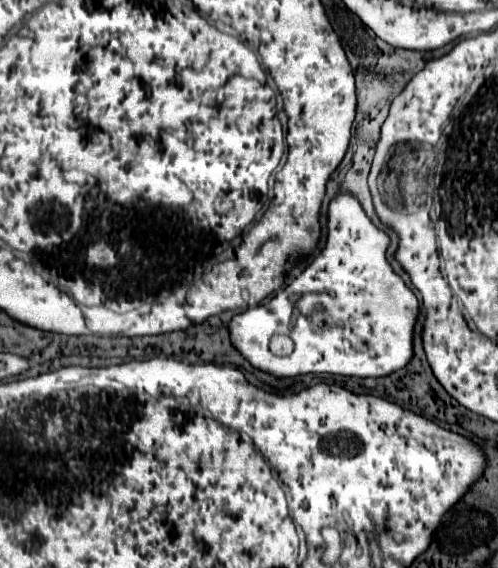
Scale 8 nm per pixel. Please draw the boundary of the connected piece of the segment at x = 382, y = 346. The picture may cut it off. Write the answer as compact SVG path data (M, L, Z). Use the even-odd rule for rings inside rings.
M338 191L328 205L328 235L326 245L290 285L277 291L269 303L238 313L228 323L230 343L242 353L242 357L258 371L276 379L300 377L308 373L330 373L344 377L384 377L410 365L414 357L414 327L420 315L420 305L412 289L400 275L394 273L386 251L390 237L384 229L378 229L366 215L362 203L352 191ZM270 335L288 335L294 341L294 351L286 357L278 357L270 351Z

